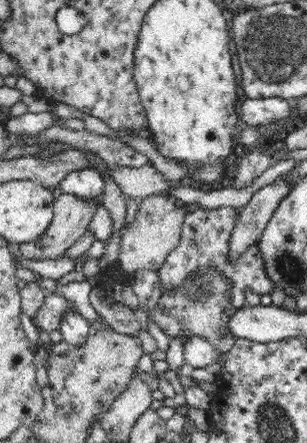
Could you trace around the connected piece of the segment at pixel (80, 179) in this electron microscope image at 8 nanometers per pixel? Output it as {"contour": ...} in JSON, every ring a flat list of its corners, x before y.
{"contour":[[85,169,62,179,58,192,75,195,95,207,101,207,105,195,105,181,94,169]]}

